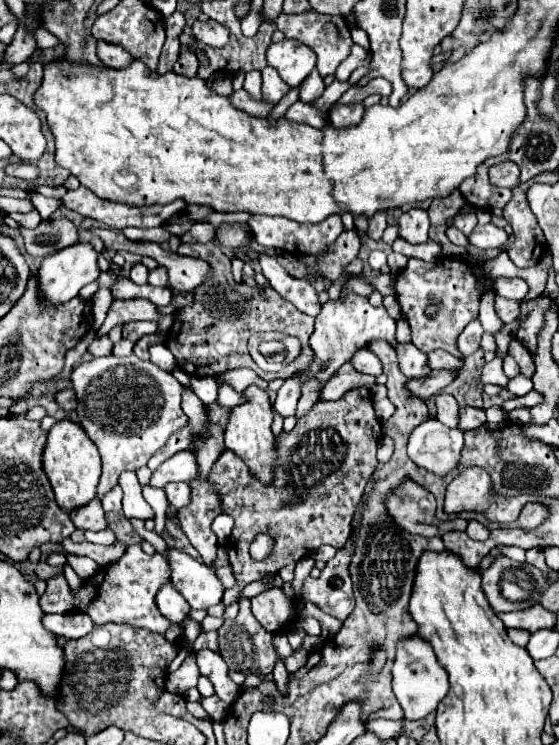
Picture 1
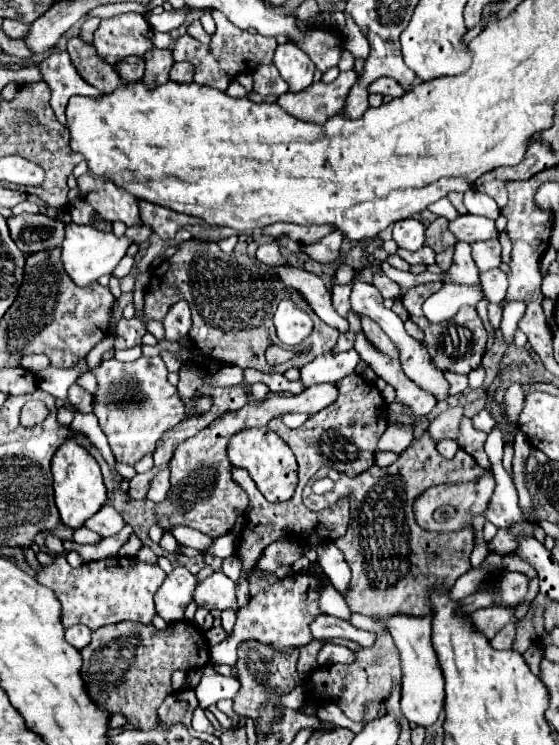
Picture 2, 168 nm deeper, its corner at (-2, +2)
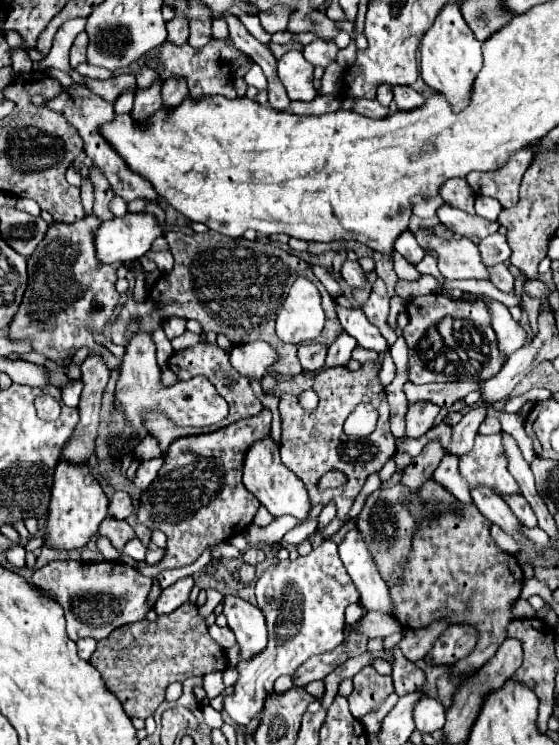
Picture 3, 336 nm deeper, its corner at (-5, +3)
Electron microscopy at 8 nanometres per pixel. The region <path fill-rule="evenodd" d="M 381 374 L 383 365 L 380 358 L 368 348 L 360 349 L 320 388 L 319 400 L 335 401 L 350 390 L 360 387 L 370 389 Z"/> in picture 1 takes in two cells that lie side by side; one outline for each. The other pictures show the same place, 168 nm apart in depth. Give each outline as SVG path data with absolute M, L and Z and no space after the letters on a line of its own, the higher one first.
M368 348L360 349L352 355L350 359L354 368L360 371L360 373L372 375L372 376L380 376L383 374L383 365L381 365L380 358L376 357L372 350Z
M349 361L341 365L332 378L325 382L325 386L320 388L319 400L339 400L342 395L350 390L360 387L370 389L375 383L375 376L360 373L354 368L352 361Z

